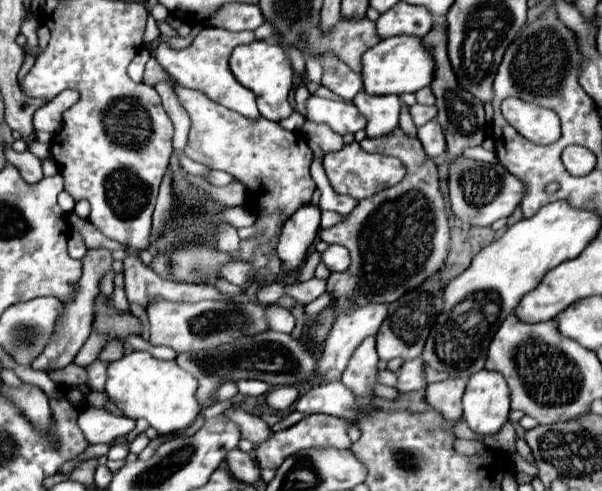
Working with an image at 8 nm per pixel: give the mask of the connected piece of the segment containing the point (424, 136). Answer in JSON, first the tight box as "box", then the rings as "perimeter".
{"box":[417,120,445,158],"perimeter":[[[437,120],[427,122],[417,132],[419,132],[419,140],[421,140],[429,158],[435,158],[445,152],[445,136],[443,136],[443,128],[439,128]]]}

